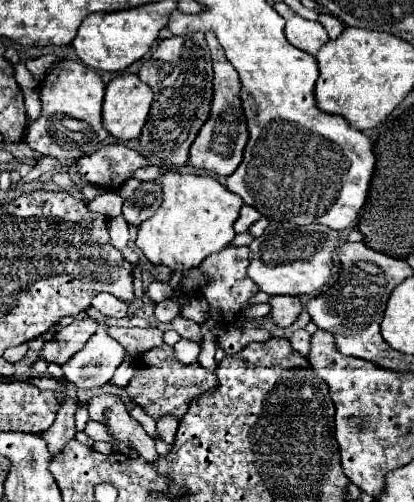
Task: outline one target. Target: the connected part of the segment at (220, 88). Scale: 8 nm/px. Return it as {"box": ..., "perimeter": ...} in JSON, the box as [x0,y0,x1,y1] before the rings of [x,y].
{"box":[189,33,247,177],"perimeter":[[[205,33],[205,37],[207,37],[213,71],[215,71],[215,79],[213,79],[215,95],[213,95],[213,103],[211,103],[211,117],[201,127],[195,143],[191,145],[189,163],[195,169],[213,171],[217,175],[229,177],[229,173],[233,173],[239,167],[239,163],[243,159],[243,149],[247,143],[247,123],[245,123],[245,115],[243,115],[243,107],[241,107],[241,99],[239,99],[239,75],[233,69],[233,65],[227,61],[227,57],[223,55],[223,49],[221,49],[217,37],[213,33]]]}

